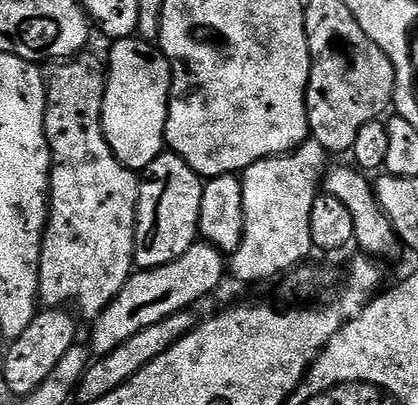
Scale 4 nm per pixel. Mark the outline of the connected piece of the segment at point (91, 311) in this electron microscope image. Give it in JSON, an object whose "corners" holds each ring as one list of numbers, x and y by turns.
{"corners":[[90,53,74,55,72,59,53,61,44,68,45,76,45,136,49,142,49,157,51,166,49,168,49,218,45,221,45,236,41,238,41,256,39,257,39,281,37,282,37,298,49,309,72,309,82,320,92,321,97,319,115,301,115,297,127,285,130,275,134,274,135,264,133,254,135,253,135,233,137,232,137,202,141,185,139,175,132,167,125,167,115,157,107,137,103,133,103,97,105,96,105,76,107,67]]}

